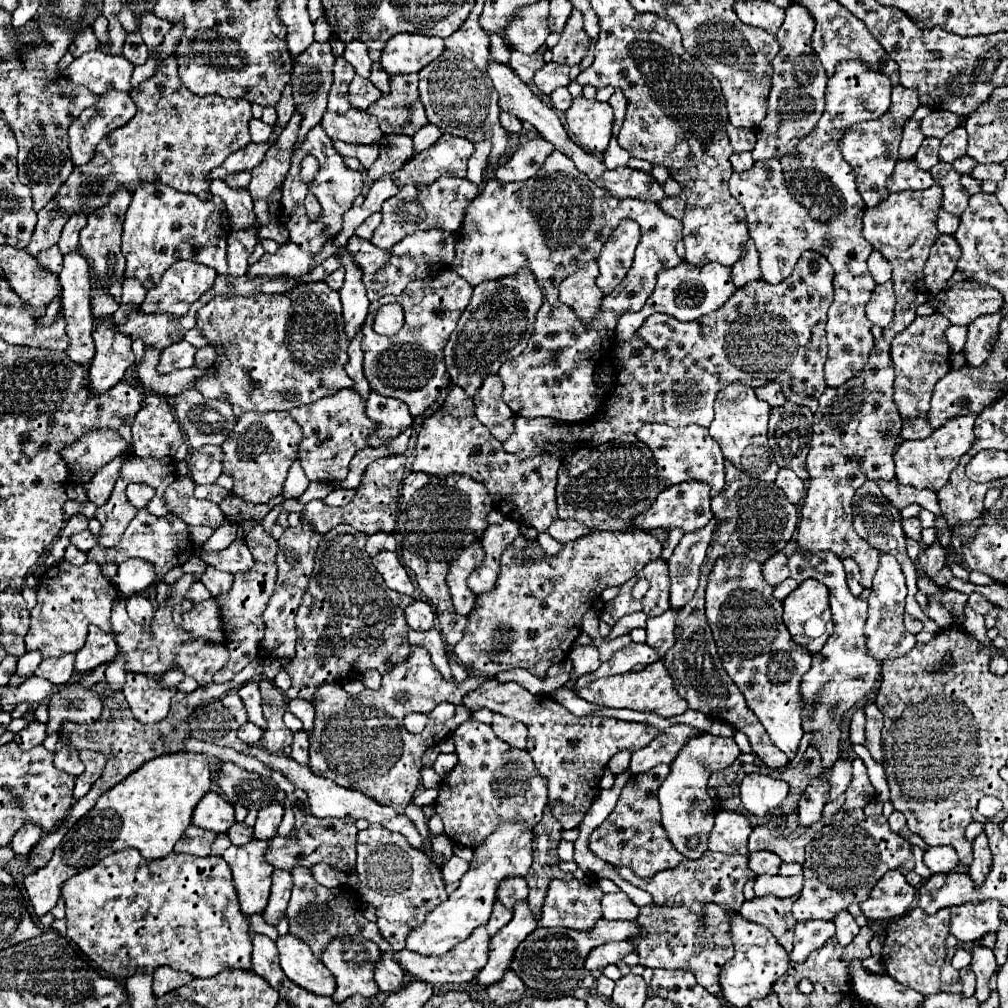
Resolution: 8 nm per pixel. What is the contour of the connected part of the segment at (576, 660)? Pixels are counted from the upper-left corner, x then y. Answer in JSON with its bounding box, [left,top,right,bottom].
[564,645,601,689]

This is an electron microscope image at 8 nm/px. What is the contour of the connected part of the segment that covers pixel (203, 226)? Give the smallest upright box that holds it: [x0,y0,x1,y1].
[123,183,231,291]

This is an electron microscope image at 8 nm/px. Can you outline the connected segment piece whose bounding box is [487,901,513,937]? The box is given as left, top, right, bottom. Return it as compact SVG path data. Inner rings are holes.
M497 901L497 905L493 907L493 917L489 919L489 925L487 925L489 935L493 937L501 927L505 927L505 925L511 921L511 917L513 917L513 913L511 913L509 909L505 909L505 907Z

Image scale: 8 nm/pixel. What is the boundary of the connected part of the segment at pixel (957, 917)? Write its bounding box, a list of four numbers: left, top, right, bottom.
[951,901,1001,941]

